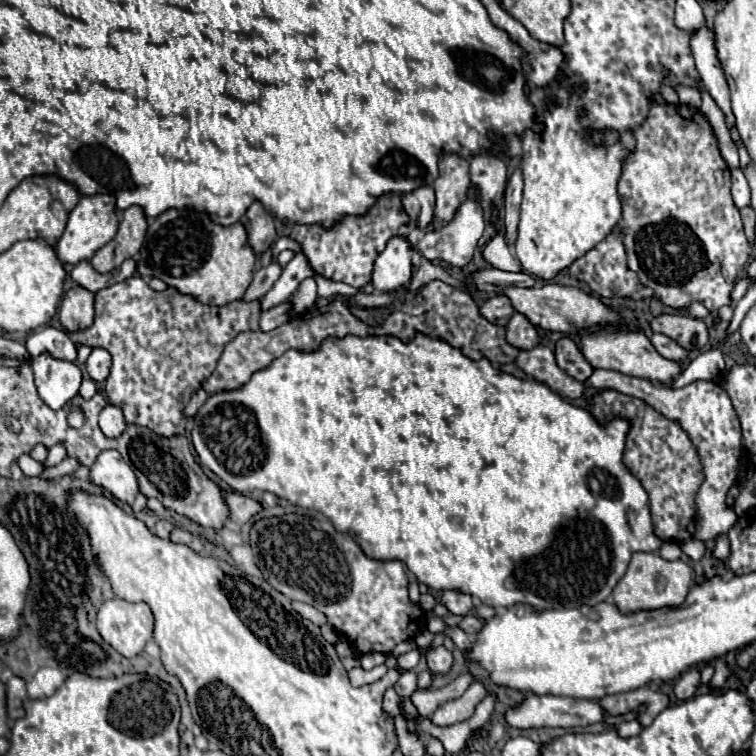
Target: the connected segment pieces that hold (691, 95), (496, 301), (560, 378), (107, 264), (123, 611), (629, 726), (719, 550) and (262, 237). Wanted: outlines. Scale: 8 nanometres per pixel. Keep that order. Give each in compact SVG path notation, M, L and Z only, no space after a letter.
M676 85L674 87L680 101L686 103L686 105L692 105L692 107L698 107L700 105L700 91L694 89L694 87L686 87L686 85Z
M496 295L496 297L490 297L482 307L480 307L480 315L484 319L488 319L490 323L496 323L496 325L506 325L508 319L514 315L514 307L510 303L508 297L504 295Z
M536 345L534 349L520 351L520 355L516 357L516 365L526 375L548 385L552 391L556 391L566 399L580 399L586 391L584 383L576 381L556 365L554 353L546 345Z
M130 207L122 211L116 237L96 251L96 255L90 259L90 265L98 273L110 273L120 267L126 259L132 259L144 243L146 227L146 217L140 207Z
M118 597L104 601L96 627L106 643L124 657L136 657L154 633L154 615L146 603L128 603Z
M634 719L634 721L622 721L616 725L616 731L620 737L632 737L632 735L638 735L642 731L642 725Z
M718 535L718 537L716 537L716 545L714 545L712 555L714 555L716 559L724 561L724 559L728 557L728 553L730 553L730 541L728 541L728 537L726 537L726 535Z
M258 201L252 203L246 213L246 231L248 231L248 245L254 249L258 257L264 251L268 251L276 239L274 219Z

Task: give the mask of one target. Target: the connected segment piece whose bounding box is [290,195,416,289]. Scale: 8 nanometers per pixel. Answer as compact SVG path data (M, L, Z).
M384 195L364 217L346 217L342 223L336 223L336 229L328 231L320 229L318 225L292 225L290 237L300 243L314 273L330 281L342 281L362 289L366 283L370 283L372 265L378 253L382 253L386 247L386 241L390 241L390 237L408 237L414 227L414 221L410 221L402 209L400 197Z

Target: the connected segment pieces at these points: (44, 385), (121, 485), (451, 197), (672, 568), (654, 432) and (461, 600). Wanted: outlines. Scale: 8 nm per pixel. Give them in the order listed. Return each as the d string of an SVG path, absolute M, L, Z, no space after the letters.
M44 353L32 357L30 365L34 369L38 395L50 409L58 411L78 395L82 383L82 371L74 363L54 359L52 355Z
M102 451L90 467L90 481L110 491L116 499L132 503L138 493L138 481L134 471L122 461L118 451Z
M440 155L440 177L432 185L436 191L434 217L438 227L448 225L454 219L454 213L460 209L462 201L466 201L470 191L468 167L470 163L458 155Z
M634 553L626 569L626 575L618 581L618 585L612 591L612 599L622 613L678 607L686 599L690 585L692 585L692 569L684 561L666 561L658 553Z
M612 389L602 391L592 399L592 415L602 423L612 417L626 417L628 421L632 421L626 439L624 463L640 479L640 483L650 495L656 535L664 541L676 543L690 539L694 535L696 515L694 497L704 481L704 473L696 447L682 431L682 427L676 421L668 421L666 417L662 417L656 409L650 409L650 405L646 405L644 401L638 401L636 397L628 397Z
M444 591L442 595L442 603L446 605L446 609L452 613L452 615L468 615L470 609L472 609L472 599L470 595L466 593L460 593L460 591Z

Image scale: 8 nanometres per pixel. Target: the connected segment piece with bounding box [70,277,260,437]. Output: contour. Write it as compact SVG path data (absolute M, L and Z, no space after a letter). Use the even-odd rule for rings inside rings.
M130 277L122 283L110 285L96 293L96 319L86 331L72 333L72 341L90 347L102 347L112 355L112 371L106 379L104 393L114 407L120 407L128 425L142 425L160 437L186 435L186 425L194 419L184 415L184 409L194 391L200 389L204 379L216 369L220 353L228 341L232 341L242 331L258 331L260 301L232 301L224 307L208 307L200 301L180 295L176 289L168 287L166 293L156 293L142 277Z

